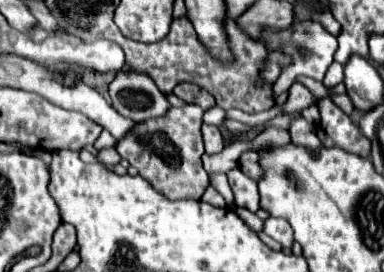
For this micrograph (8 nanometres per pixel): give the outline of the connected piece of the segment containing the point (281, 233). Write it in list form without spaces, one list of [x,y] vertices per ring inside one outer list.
[[[274,216],[266,218],[264,220],[264,232],[270,238],[274,238],[276,242],[280,242],[284,248],[292,246],[292,228],[284,218],[274,218]]]

